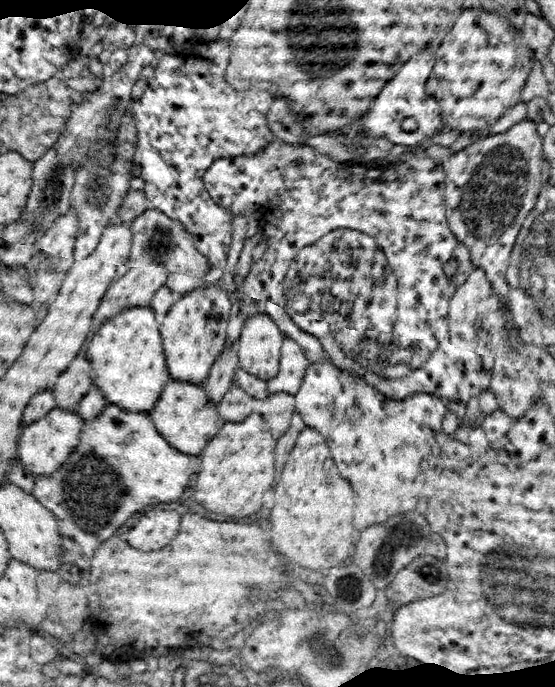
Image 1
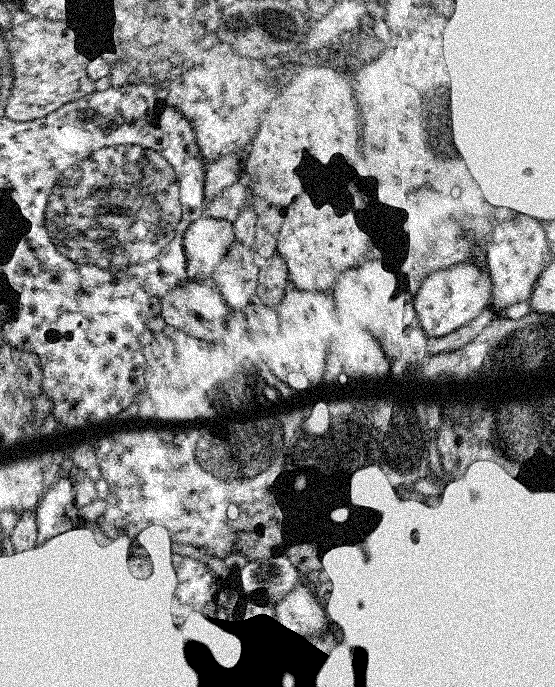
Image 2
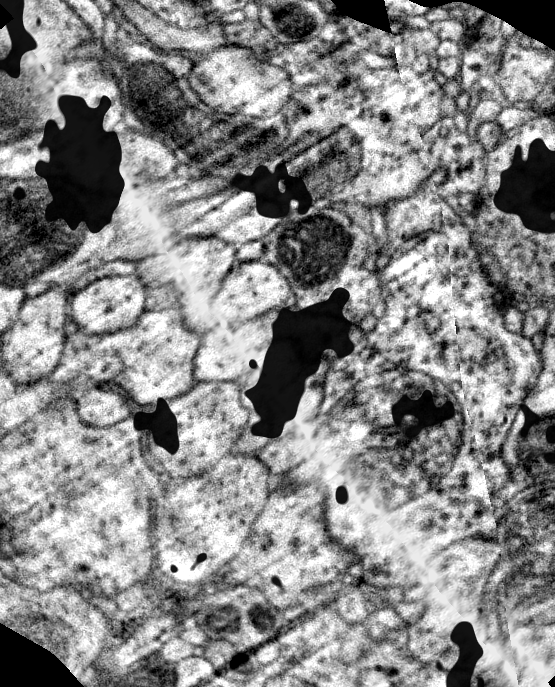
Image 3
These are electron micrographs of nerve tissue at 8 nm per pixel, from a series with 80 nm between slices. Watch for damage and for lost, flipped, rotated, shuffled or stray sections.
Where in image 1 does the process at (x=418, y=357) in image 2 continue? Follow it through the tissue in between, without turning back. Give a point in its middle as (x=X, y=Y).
(x=71, y=387)

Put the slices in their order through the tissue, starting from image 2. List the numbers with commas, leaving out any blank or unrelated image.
2, 3, 1

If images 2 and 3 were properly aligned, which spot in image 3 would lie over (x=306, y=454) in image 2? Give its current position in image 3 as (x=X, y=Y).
(x=254, y=147)

